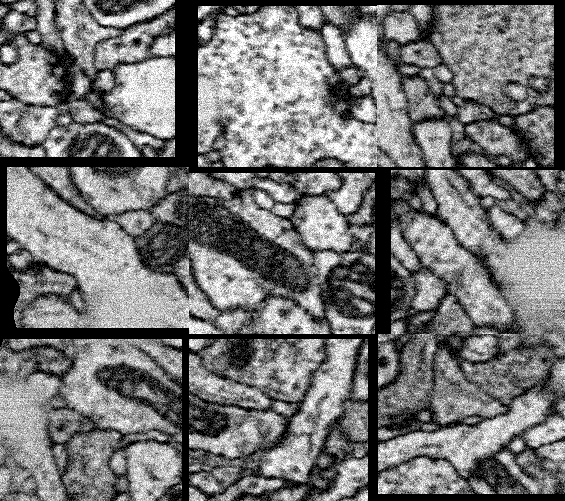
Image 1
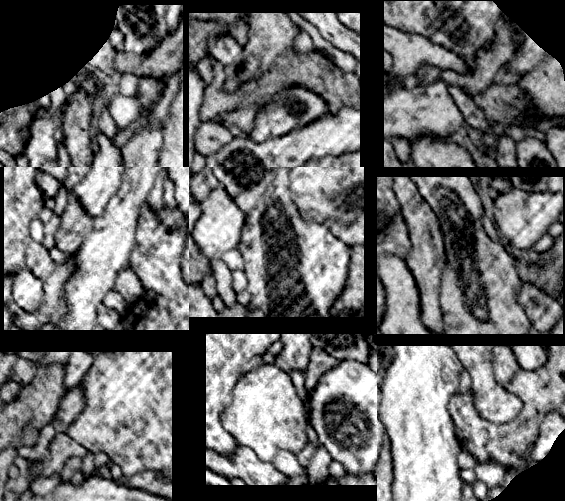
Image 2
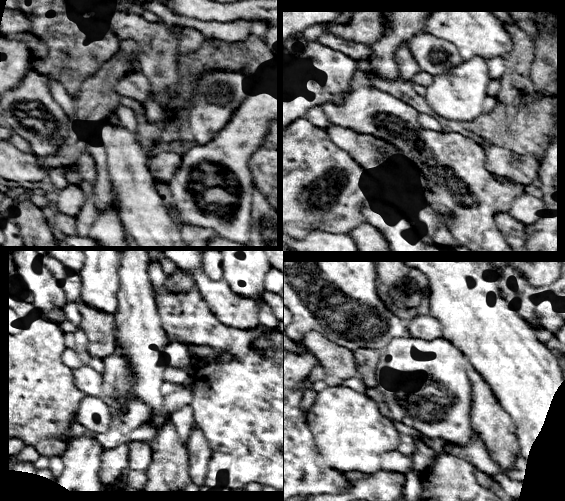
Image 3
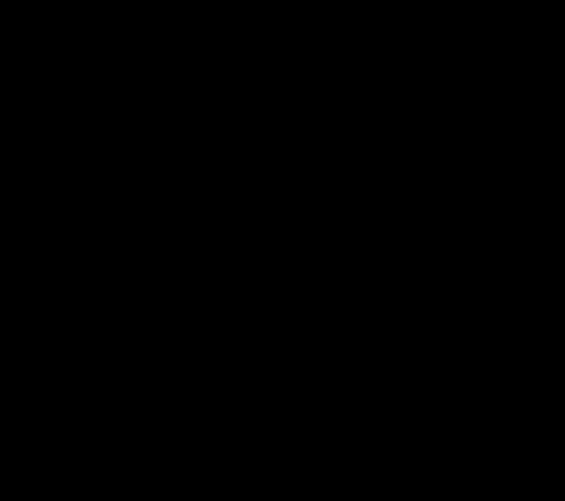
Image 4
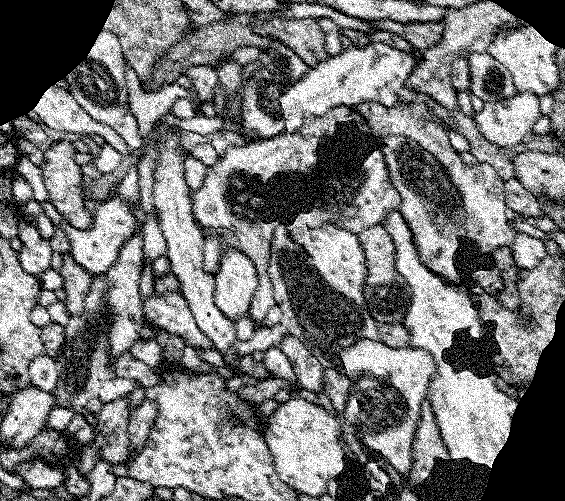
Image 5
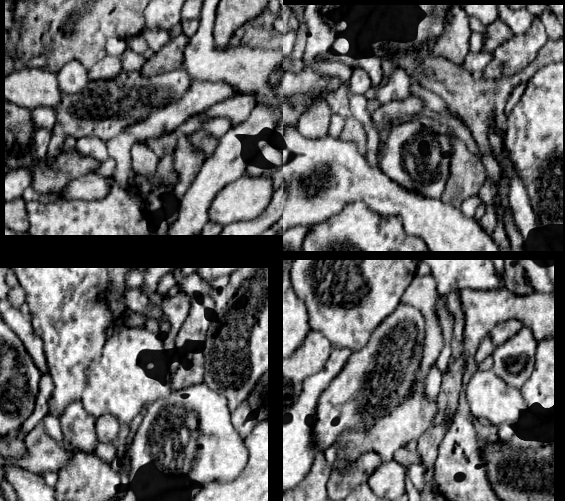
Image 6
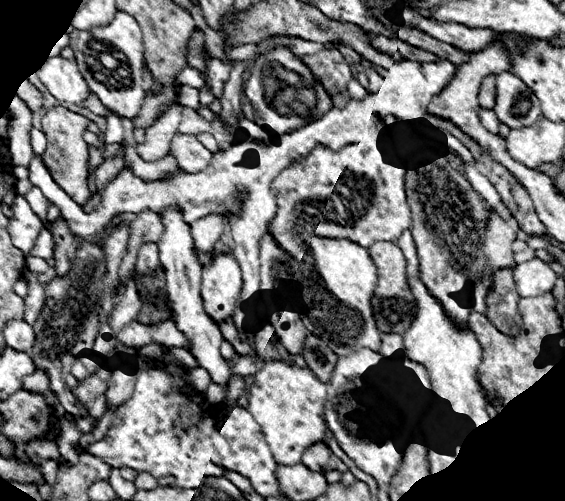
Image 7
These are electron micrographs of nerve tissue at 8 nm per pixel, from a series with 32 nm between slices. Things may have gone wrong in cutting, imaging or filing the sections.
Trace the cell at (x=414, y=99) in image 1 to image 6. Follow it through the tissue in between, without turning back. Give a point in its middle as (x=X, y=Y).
(x=172, y=57)

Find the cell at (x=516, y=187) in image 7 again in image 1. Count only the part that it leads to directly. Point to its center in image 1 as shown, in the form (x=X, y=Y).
(x=62, y=424)

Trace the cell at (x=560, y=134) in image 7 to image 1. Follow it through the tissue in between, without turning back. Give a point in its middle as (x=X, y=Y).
(x=152, y=468)

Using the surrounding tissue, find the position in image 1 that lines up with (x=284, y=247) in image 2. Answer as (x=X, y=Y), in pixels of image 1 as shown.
(x=260, y=258)

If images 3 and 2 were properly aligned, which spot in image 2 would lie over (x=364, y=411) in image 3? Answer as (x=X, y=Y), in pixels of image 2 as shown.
(x=290, y=404)

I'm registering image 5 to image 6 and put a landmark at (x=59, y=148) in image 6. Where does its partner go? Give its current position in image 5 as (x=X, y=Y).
(x=96, y=418)

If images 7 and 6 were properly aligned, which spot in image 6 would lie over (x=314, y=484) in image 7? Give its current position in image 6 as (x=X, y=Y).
(x=88, y=442)

